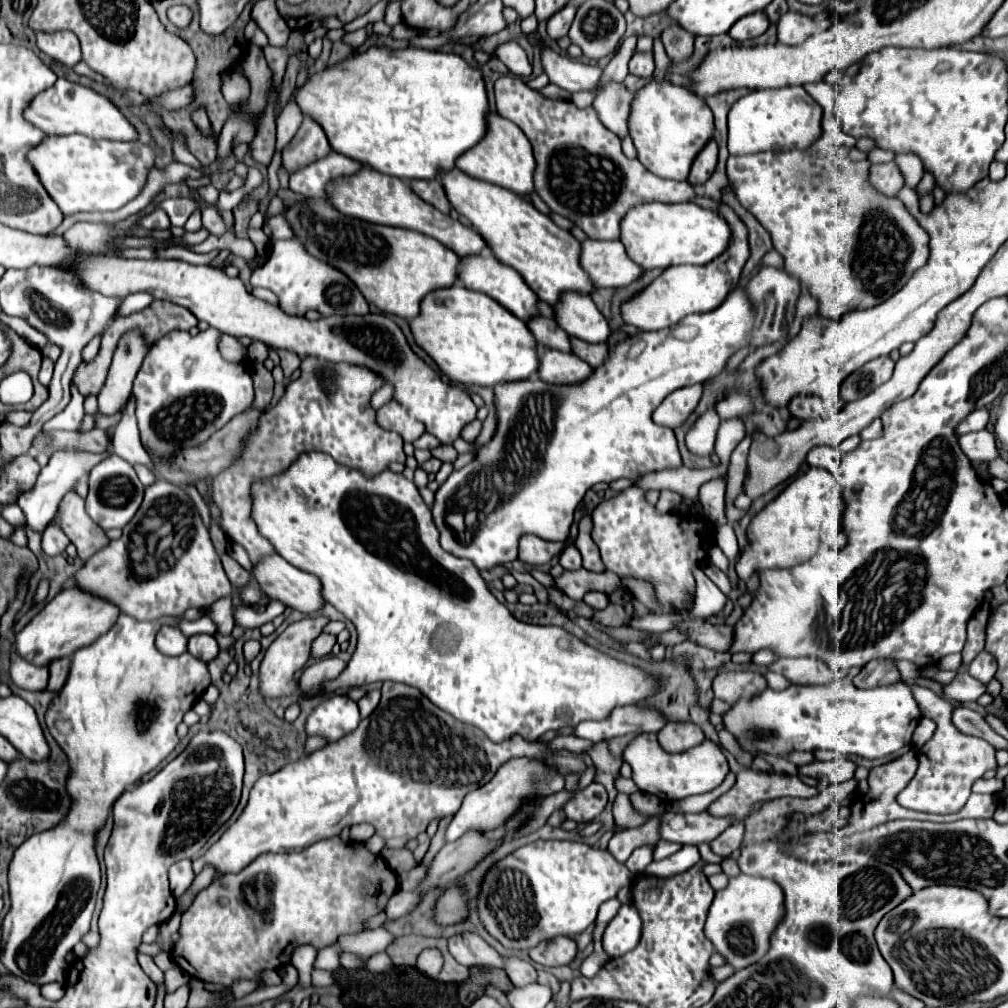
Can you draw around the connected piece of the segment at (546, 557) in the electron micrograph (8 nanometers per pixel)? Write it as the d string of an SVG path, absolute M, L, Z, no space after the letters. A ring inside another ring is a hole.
M521 536L519 540L519 560L525 564L545 564L549 562L557 552L561 552L565 544L547 542L537 536Z

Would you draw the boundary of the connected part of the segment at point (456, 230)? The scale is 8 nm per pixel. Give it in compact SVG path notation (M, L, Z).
M365 166L365 172L361 172L361 176L353 176L349 184L341 184L341 188L333 188L331 202L339 212L347 216L353 216L371 224L407 228L407 230L415 230L425 236L431 236L441 244L449 246L453 252L457 252L457 256L463 256L463 258L491 252L489 242L475 228L465 226L459 220L451 218L449 214L443 214L431 204L423 202L403 180L381 174L369 166Z

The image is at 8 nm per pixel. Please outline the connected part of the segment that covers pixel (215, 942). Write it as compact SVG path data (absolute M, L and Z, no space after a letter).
M339 836L319 840L303 852L261 854L241 872L217 876L195 896L193 904L181 918L181 938L173 948L173 960L189 976L223 984L227 988L237 978L259 980L259 970L289 964L291 952L301 944L313 944L321 950L321 946L333 944L341 934L361 932L363 920L379 914L395 890L397 878L381 856L369 854L363 846L353 850L349 844L341 842Z

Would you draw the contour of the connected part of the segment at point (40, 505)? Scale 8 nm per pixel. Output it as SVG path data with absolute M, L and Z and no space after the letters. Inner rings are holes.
M55 452L47 466L41 468L41 474L35 482L35 486L25 492L25 496L21 496L17 500L19 508L23 510L25 514L25 528L27 530L35 530L35 532L43 532L45 530L45 524L49 524L49 520L53 520L53 516L57 514L57 508L59 508L59 502L61 498L75 488L75 482L85 476L95 464L99 464L102 460L105 460L111 453L106 452L102 454L94 454L89 452Z

